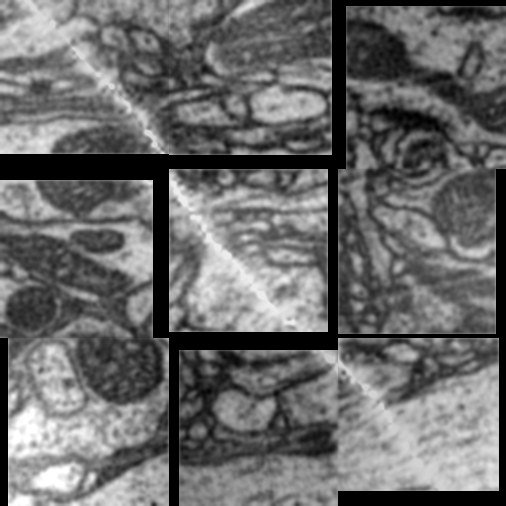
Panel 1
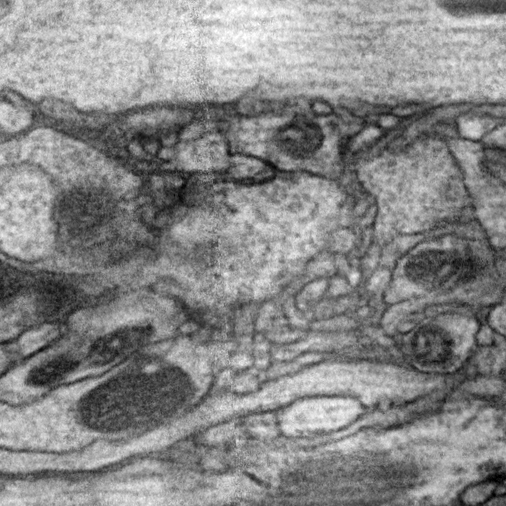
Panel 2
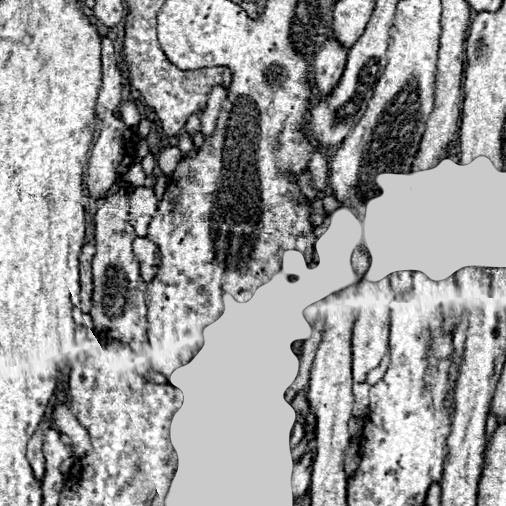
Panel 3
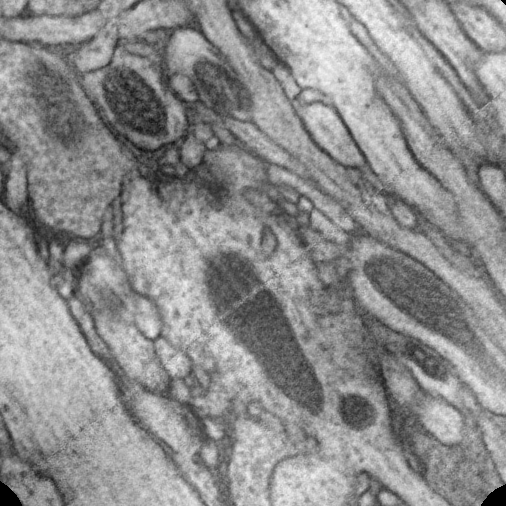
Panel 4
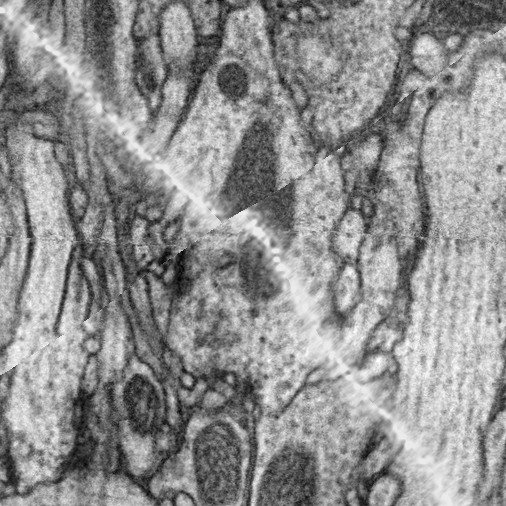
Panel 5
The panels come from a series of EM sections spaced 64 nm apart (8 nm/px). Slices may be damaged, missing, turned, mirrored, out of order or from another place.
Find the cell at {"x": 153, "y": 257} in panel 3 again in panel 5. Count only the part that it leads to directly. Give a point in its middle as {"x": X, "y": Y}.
{"x": 348, "y": 288}

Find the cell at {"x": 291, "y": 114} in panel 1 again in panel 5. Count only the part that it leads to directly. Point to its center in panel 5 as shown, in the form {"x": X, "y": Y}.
{"x": 74, "y": 317}

